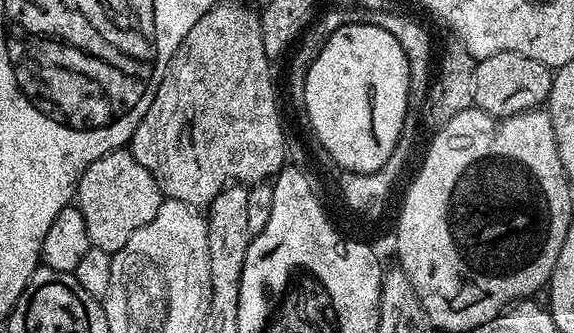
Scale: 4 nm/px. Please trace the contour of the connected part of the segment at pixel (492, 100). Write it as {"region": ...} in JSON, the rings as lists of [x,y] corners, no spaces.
{"region":[[[495,53],[492,57],[479,59],[473,80],[473,105],[492,118],[509,118],[537,109],[548,99],[552,75],[551,67],[517,53]]]}

